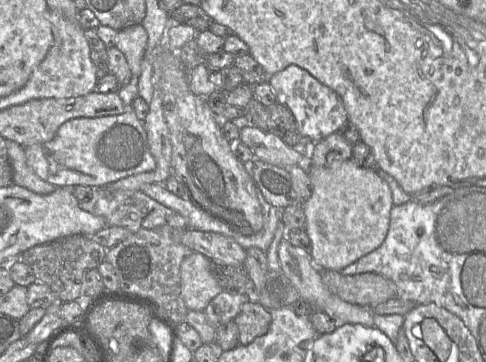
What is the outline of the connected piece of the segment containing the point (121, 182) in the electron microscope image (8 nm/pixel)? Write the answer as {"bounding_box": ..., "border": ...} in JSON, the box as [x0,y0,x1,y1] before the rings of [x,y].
{"bounding_box":[99,88,172,191],"border":[[[155,88],[155,90],[153,91],[153,97],[152,97],[151,103],[149,105],[149,113],[143,122],[144,122],[144,129],[147,133],[147,141],[148,141],[149,149],[150,149],[152,156],[154,157],[154,159],[156,161],[156,168],[151,172],[131,175],[131,176],[125,177],[125,178],[119,179],[118,181],[112,182],[110,184],[108,184],[107,186],[99,186],[99,187],[105,187],[107,189],[114,189],[114,190],[136,191],[136,190],[140,190],[141,186],[144,184],[152,184],[152,183],[164,184],[165,180],[172,174],[172,144],[171,144],[169,129],[168,129],[167,123],[165,121],[164,115],[163,115],[162,92],[159,88]]]}

